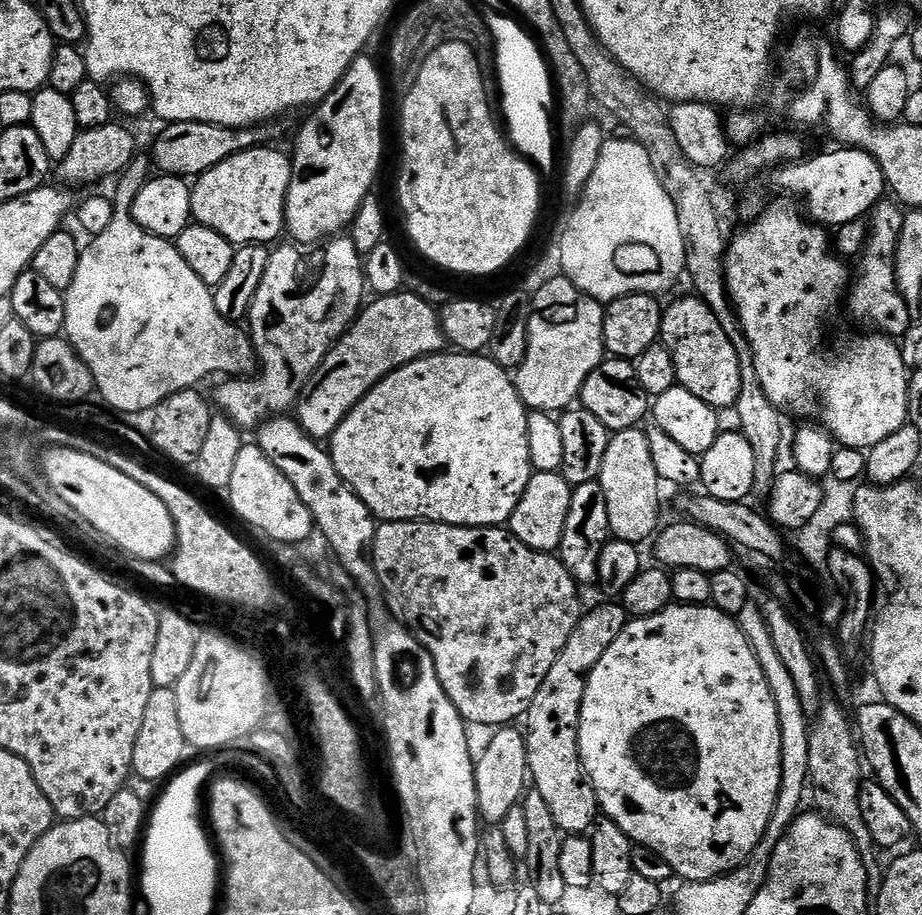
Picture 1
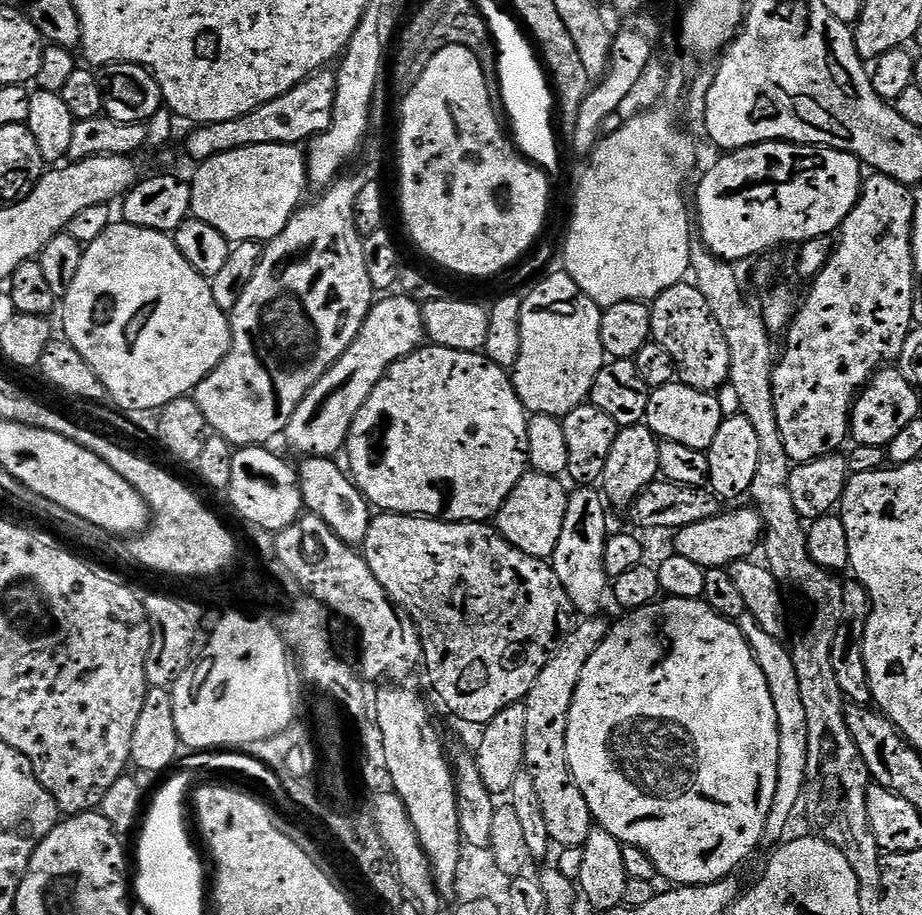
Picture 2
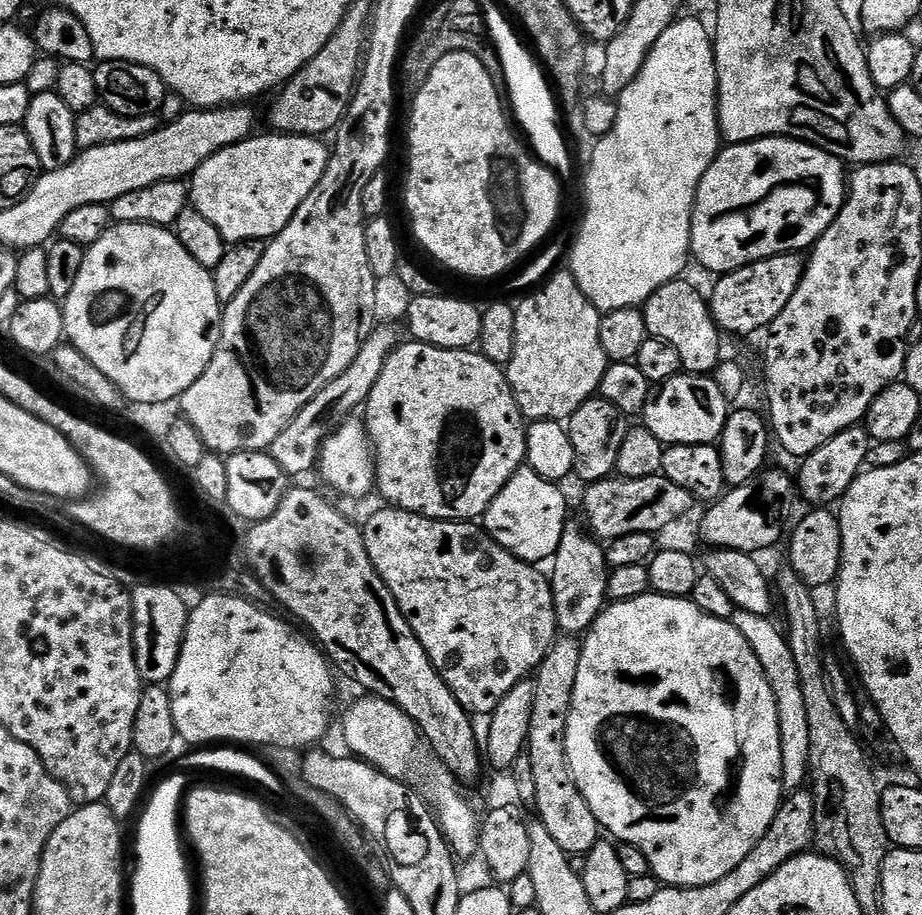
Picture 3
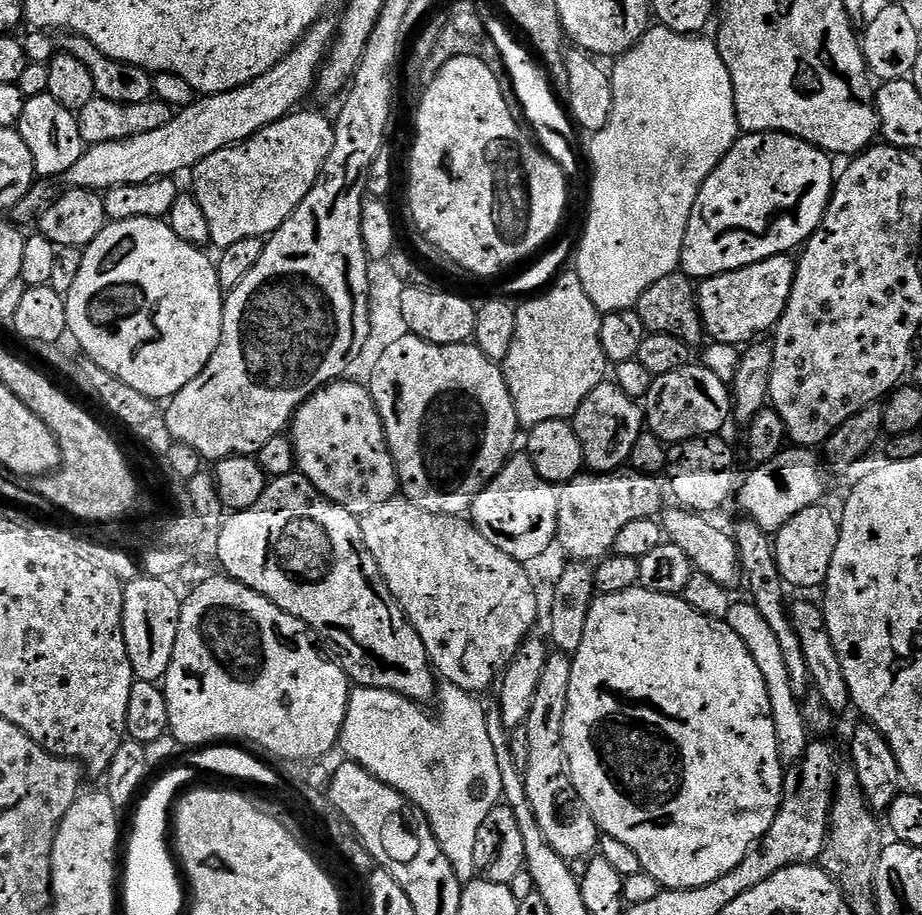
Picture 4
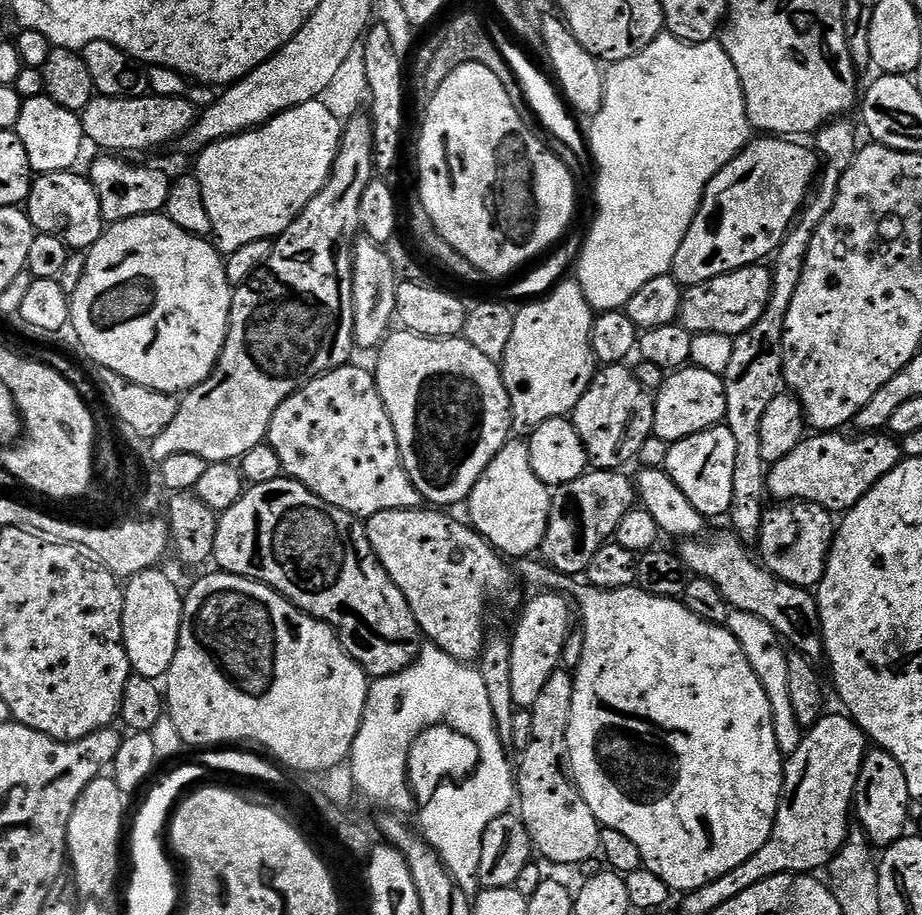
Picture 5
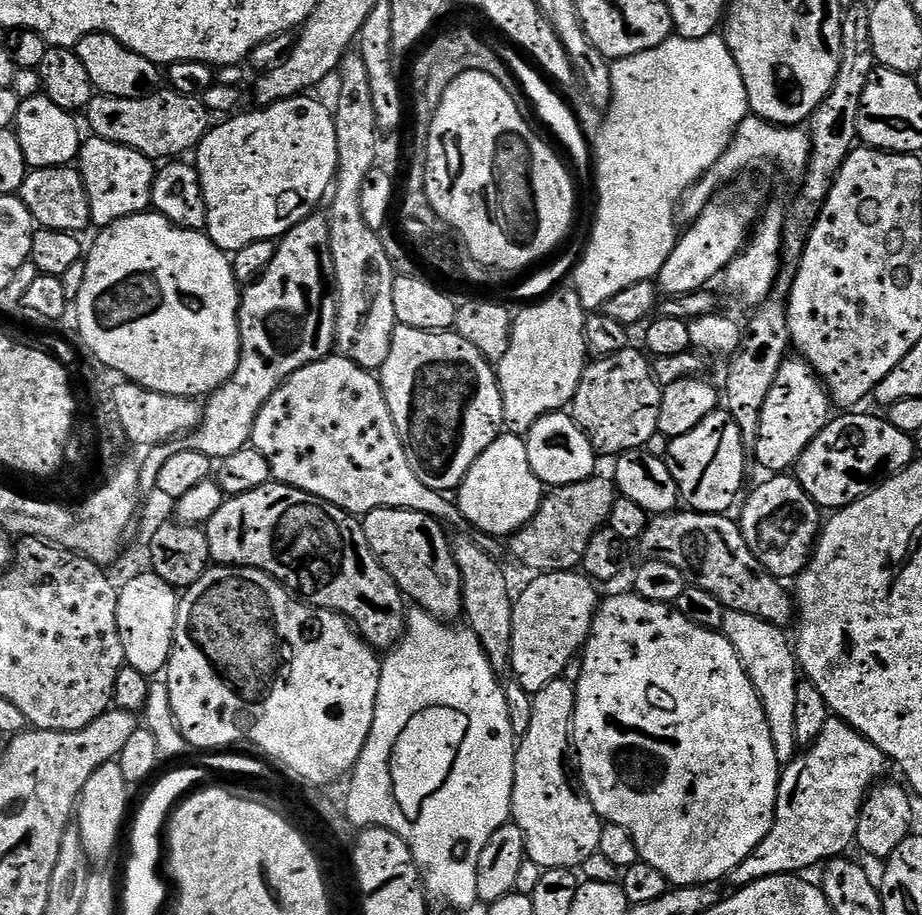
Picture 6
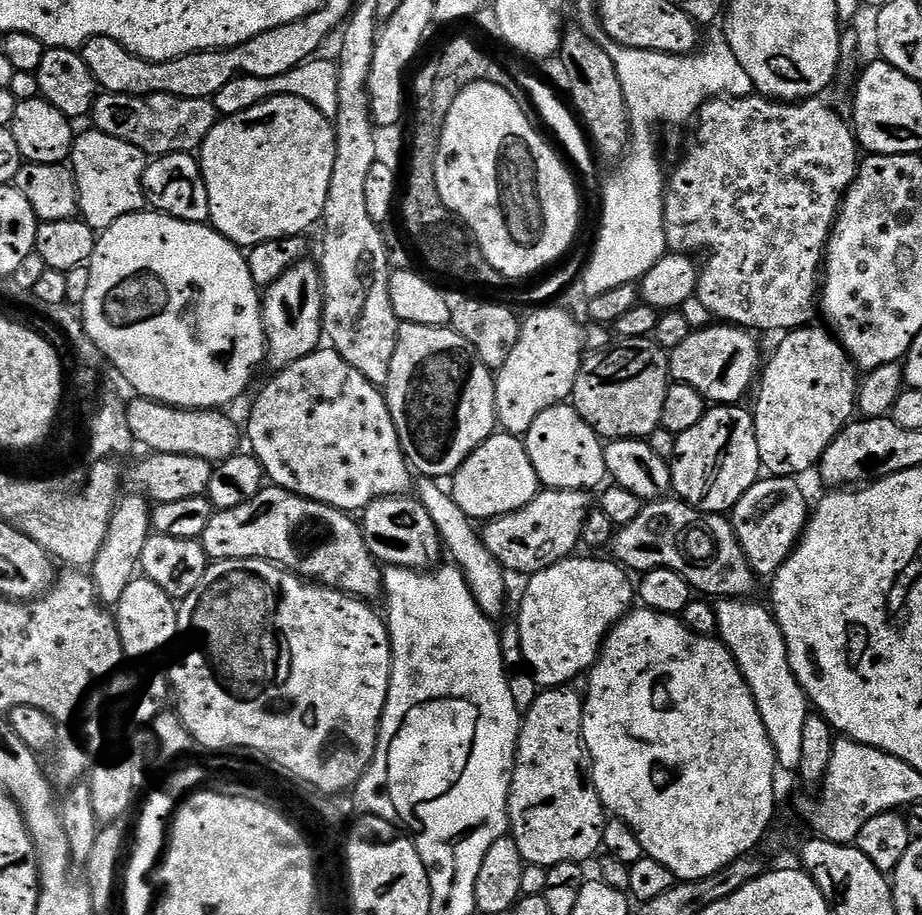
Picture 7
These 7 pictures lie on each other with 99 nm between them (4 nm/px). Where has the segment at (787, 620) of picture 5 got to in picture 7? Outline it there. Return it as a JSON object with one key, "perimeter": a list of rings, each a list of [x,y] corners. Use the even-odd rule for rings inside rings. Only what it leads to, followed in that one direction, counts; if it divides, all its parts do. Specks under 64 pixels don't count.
{"perimeter":[[[679,498],[645,503],[642,514],[638,514],[634,522],[617,527],[610,556],[636,574],[655,568],[674,570],[674,574],[686,578],[692,589],[708,598],[748,598],[753,595],[754,573],[746,562],[746,554],[732,529],[731,519],[724,514],[700,512]]]}

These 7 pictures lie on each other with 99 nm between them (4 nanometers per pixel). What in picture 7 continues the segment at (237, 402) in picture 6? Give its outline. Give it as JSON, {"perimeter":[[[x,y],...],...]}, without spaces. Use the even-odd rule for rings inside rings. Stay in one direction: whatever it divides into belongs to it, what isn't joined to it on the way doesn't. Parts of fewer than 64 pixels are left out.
{"perimeter":[[[305,258],[290,270],[286,270],[286,274],[282,274],[282,278],[278,278],[278,282],[271,284],[263,293],[262,307],[268,334],[266,364],[267,367],[272,367],[272,370],[289,368],[294,362],[306,358],[321,347],[324,336],[324,282],[320,279],[319,267],[310,261],[311,259]]]}

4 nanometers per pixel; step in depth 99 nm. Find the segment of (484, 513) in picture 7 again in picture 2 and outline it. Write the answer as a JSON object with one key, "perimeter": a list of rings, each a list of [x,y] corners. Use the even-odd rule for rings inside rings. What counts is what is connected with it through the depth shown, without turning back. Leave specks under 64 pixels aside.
{"perimeter":[[[531,470],[525,472],[518,486],[514,486],[514,490],[494,517],[496,531],[518,550],[539,560],[548,560],[558,546],[562,522],[566,522],[569,489],[564,488],[563,483],[565,484],[563,479],[555,476]]]}

